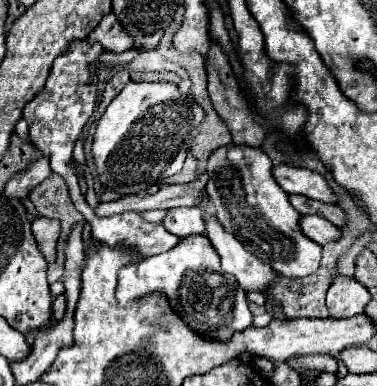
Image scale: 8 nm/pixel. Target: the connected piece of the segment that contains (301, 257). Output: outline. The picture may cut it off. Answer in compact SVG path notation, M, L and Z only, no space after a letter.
M248 145L220 147L208 159L206 173L210 181L206 191L224 229L228 229L250 253L286 277L306 277L318 271L322 247L302 235L298 227L300 213L290 205L288 195L274 181L272 167L274 163L262 149Z

